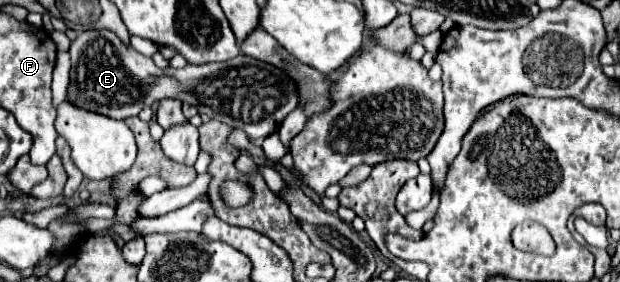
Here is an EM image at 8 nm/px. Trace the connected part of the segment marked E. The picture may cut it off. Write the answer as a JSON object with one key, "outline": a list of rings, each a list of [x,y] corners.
{"outline":[[[84,31],[72,41],[68,53],[72,57],[68,101],[84,111],[110,119],[124,121],[160,99],[174,97],[192,103],[200,115],[244,129],[248,139],[256,141],[278,131],[282,119],[300,105],[300,93],[294,79],[278,67],[246,55],[238,55],[224,63],[158,69],[150,57],[126,47],[112,31]]]}

